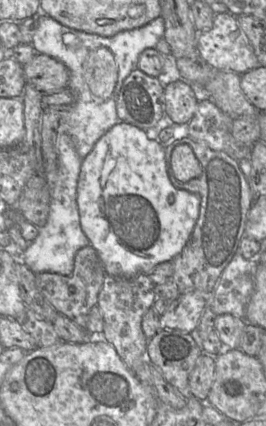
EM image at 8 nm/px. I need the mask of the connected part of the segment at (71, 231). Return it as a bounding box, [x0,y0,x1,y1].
[22,127,91,276]

